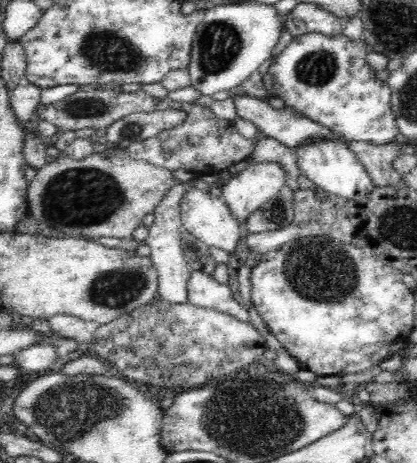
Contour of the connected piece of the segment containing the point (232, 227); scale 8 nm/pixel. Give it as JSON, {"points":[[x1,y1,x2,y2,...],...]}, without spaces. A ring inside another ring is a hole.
{"points":[[192,189,186,191,179,207,181,227,199,242,204,243,208,248,216,247,232,255,238,251,238,245,241,244,239,221,234,218,221,197,200,191,200,189]]}

